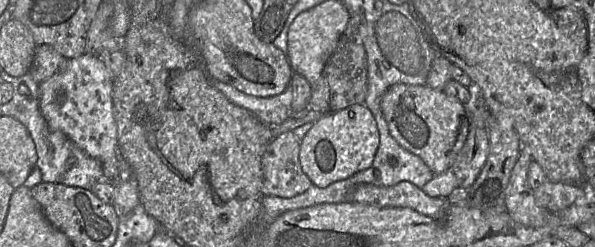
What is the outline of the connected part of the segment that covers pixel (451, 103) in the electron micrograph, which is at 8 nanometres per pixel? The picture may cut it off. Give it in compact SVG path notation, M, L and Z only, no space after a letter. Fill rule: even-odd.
M400 83L391 86L384 94L381 109L394 139L422 158L435 175L451 168L470 130L469 114L464 104L448 96L444 90Z

